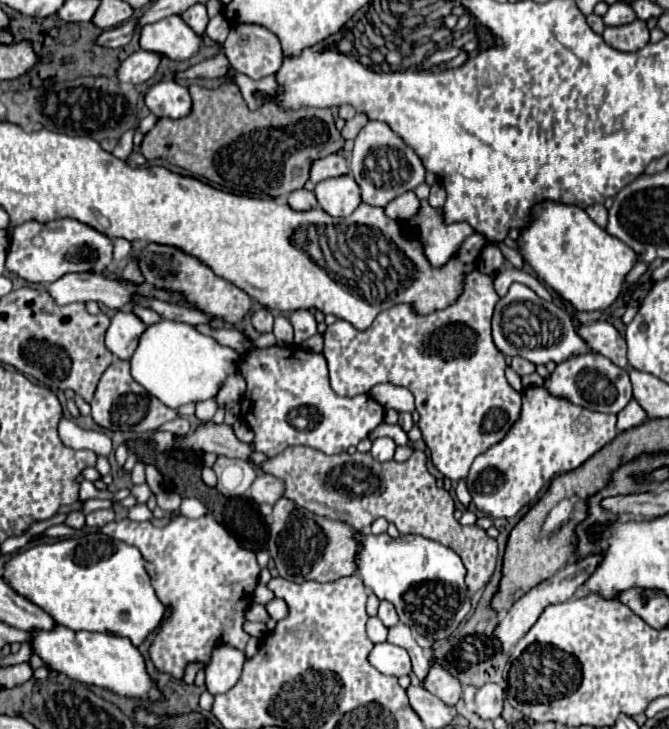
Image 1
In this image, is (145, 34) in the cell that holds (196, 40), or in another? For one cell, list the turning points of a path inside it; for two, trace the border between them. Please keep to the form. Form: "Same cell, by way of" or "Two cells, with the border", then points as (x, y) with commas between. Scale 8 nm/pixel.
Same cell, by way of (177, 50)

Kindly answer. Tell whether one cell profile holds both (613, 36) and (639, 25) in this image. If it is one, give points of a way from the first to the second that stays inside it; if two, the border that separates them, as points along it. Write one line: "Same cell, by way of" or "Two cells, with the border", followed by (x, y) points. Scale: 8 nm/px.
Same cell, by way of (624, 30)

